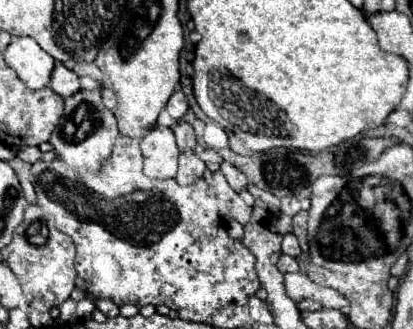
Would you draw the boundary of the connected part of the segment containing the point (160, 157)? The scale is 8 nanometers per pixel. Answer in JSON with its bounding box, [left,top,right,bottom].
[141,125,177,179]

